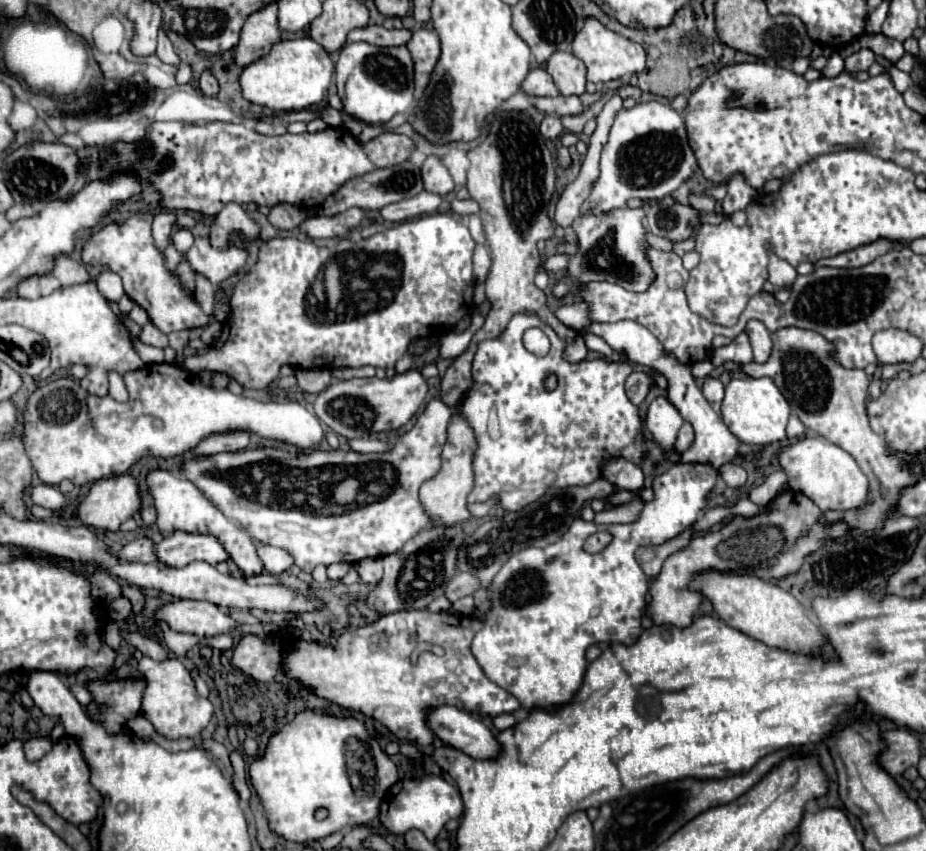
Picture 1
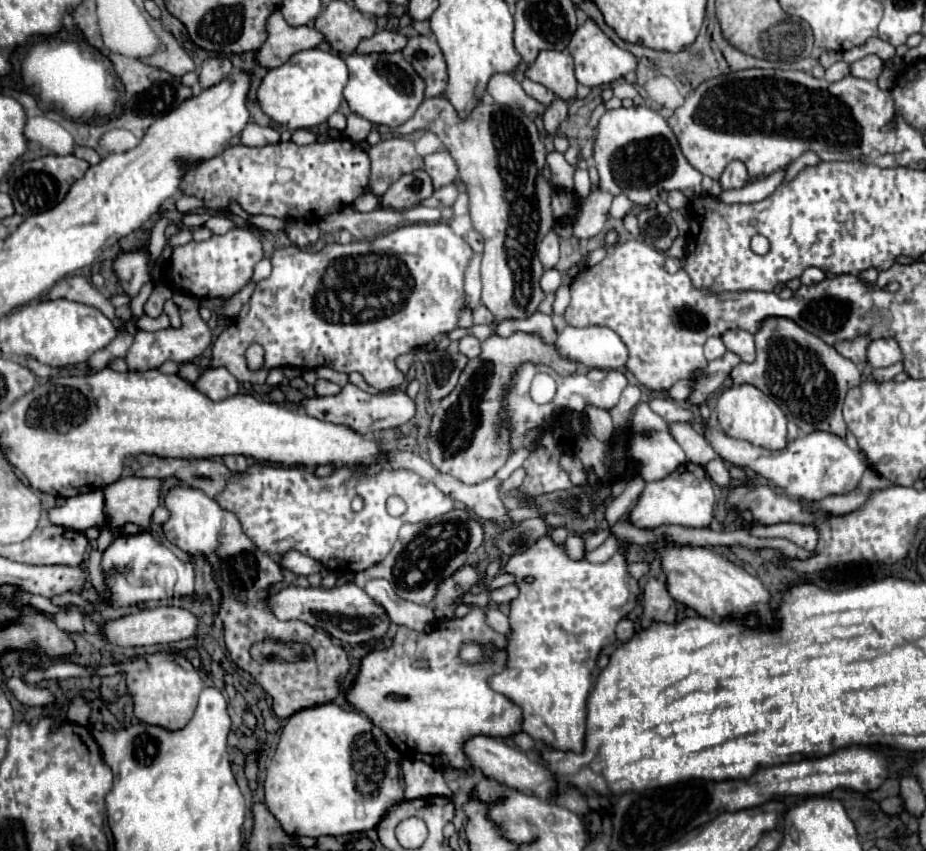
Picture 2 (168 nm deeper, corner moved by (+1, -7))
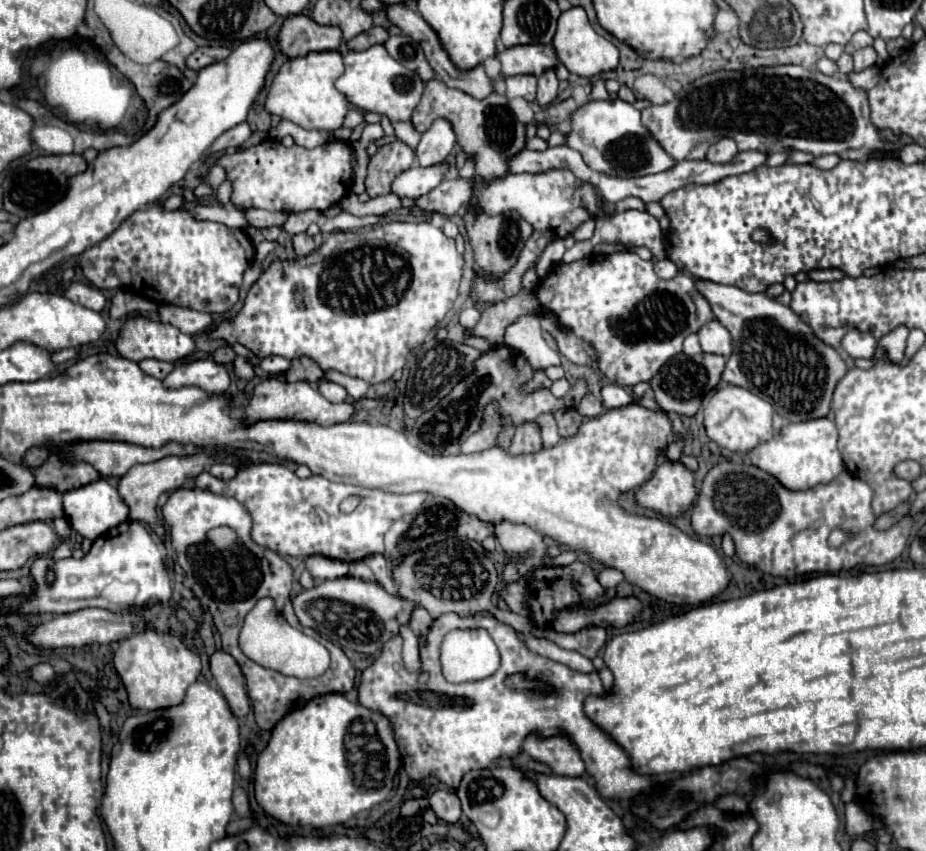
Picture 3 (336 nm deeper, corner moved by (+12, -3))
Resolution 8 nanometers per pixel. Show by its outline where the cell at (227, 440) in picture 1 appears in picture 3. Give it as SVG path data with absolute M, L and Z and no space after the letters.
M212 465L208 469L208 473L214 475L214 477L218 477L218 479L228 481L228 479L232 479L236 475L236 467L234 465Z

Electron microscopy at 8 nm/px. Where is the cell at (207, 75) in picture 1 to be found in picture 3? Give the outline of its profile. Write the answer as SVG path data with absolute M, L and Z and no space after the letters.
M198 47L188 59L186 59L186 67L200 71L206 65L212 65L216 61L222 61L230 55L228 47Z

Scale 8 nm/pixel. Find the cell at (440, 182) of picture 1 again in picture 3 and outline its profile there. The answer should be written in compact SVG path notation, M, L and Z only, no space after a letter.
M436 119L430 129L422 133L422 139L416 147L416 157L422 167L436 165L444 161L456 143L456 135L452 123L446 119Z

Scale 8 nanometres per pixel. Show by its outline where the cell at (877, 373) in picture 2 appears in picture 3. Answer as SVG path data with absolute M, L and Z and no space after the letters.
M900 325L900 327L896 327L894 331L890 331L888 335L884 335L884 337L880 339L880 345L888 351L890 361L894 361L894 363L902 361L902 355L904 355L904 349L906 349L908 333L910 333L910 329L904 327L904 325Z

